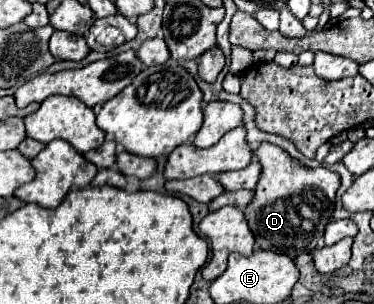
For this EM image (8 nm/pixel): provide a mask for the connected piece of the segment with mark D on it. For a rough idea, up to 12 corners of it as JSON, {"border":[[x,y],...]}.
{"border":[[262,142],[244,216],[256,244],[312,254],[340,176]]}

